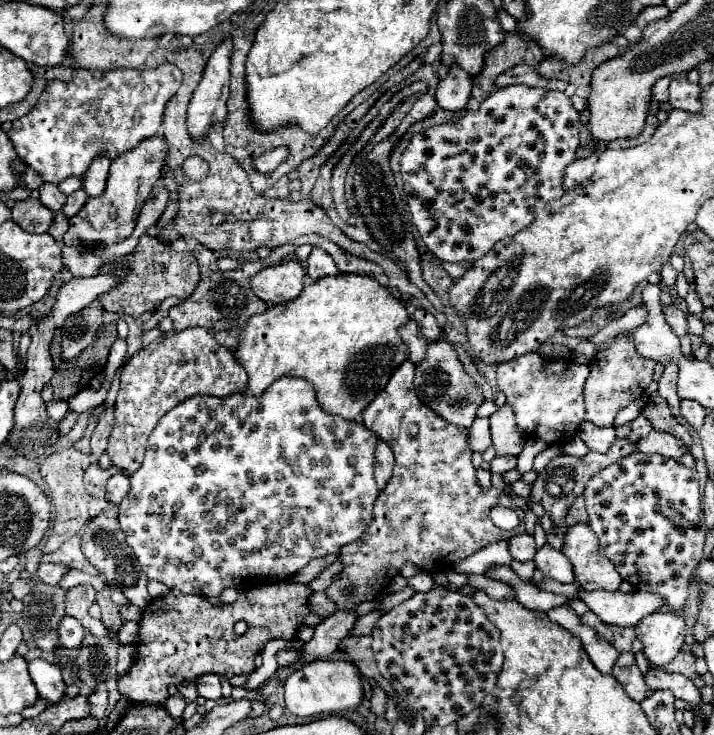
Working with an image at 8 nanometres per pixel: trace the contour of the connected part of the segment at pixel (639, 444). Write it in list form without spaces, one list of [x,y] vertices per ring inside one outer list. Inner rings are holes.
[[[652,430],[648,436],[642,436],[636,440],[636,450],[640,452],[658,452],[666,458],[680,458],[682,454],[686,454],[686,446],[672,434],[662,432],[662,430]]]

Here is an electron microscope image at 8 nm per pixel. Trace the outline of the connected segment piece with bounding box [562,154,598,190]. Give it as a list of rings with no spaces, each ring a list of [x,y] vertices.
[[[590,154],[588,158],[582,158],[582,160],[574,160],[572,164],[568,164],[566,168],[566,174],[564,174],[564,190],[570,190],[574,188],[576,184],[588,180],[594,172],[594,164],[598,160],[598,154]]]

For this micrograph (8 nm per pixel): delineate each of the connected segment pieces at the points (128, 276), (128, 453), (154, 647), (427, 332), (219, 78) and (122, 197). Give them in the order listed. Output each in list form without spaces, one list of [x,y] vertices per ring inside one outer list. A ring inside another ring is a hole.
[[[144,234],[132,254],[116,258],[114,262],[104,262],[100,266],[100,272],[108,272],[108,274],[114,274],[118,270],[128,270],[128,272],[120,278],[118,288],[112,288],[112,292],[106,292],[98,300],[102,302],[102,308],[108,312],[128,314],[134,318],[142,316],[144,312],[154,312],[164,298],[170,298],[170,296],[176,296],[180,300],[188,298],[200,280],[198,262],[194,254],[188,250],[184,238],[178,238],[166,244],[166,242],[160,242],[158,238]]]
[[[188,328],[158,338],[136,352],[120,374],[120,392],[114,406],[114,428],[108,438],[106,454],[112,464],[134,474],[142,460],[150,432],[158,420],[174,406],[196,394],[226,398],[246,390],[246,370],[234,360],[232,352],[220,346],[204,328]]]
[[[274,582],[242,592],[234,604],[213,605],[204,596],[186,595],[180,590],[170,590],[166,596],[154,598],[140,620],[136,660],[132,668],[118,678],[120,694],[138,704],[164,704],[170,684],[194,682],[208,672],[228,678],[250,674],[256,654],[268,640],[292,640],[300,626],[316,626],[320,622],[320,618],[308,610],[310,596],[312,590],[308,590],[306,584]],[[148,612],[158,614],[148,616]],[[238,620],[248,624],[244,634],[234,632]]]
[[[416,310],[412,318],[420,324],[420,330],[422,330],[422,334],[426,336],[426,340],[428,340],[428,342],[432,342],[432,340],[438,340],[438,338],[440,338],[442,330],[440,330],[440,326],[438,326],[436,318],[434,318],[430,312],[426,312],[426,310]]]
[[[224,40],[224,44],[220,44],[216,48],[216,52],[212,52],[202,80],[196,86],[192,100],[188,104],[188,132],[192,134],[192,138],[202,138],[212,124],[216,122],[224,122],[226,118],[226,100],[230,94],[230,58],[232,58],[232,40]]]
[[[152,136],[132,152],[124,152],[122,156],[112,160],[106,190],[96,198],[88,198],[84,208],[80,208],[80,212],[70,218],[70,228],[62,238],[64,244],[92,248],[96,244],[114,244],[128,238],[136,226],[144,202],[150,196],[152,186],[160,178],[160,170],[164,166],[166,154],[168,154],[168,144],[164,142],[164,138]]]

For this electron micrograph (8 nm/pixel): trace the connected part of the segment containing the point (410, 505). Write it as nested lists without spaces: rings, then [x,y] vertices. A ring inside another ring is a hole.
[[[406,360],[400,364],[400,368],[392,374],[392,380],[386,384],[384,392],[372,400],[372,404],[362,412],[364,426],[372,432],[376,432],[378,438],[382,438],[394,452],[396,464],[392,470],[392,478],[380,490],[376,504],[374,504],[374,514],[372,522],[368,524],[366,532],[362,534],[360,540],[354,540],[352,544],[346,544],[338,552],[338,562],[342,562],[342,572],[332,578],[332,584],[326,590],[326,596],[336,604],[336,610],[354,610],[362,602],[374,600],[382,588],[390,584],[390,580],[400,574],[400,568],[406,562],[414,562],[420,570],[434,572],[434,570],[446,570],[452,568],[454,562],[464,560],[484,548],[490,542],[498,540],[510,540],[516,534],[524,534],[524,510],[514,504],[514,500],[508,494],[502,494],[496,488],[482,490],[478,486],[474,466],[472,466],[472,450],[466,442],[466,428],[462,426],[452,426],[444,418],[440,418],[436,412],[432,412],[428,406],[424,406],[414,388],[414,364]],[[412,428],[418,430],[416,436],[412,436]],[[492,506],[506,506],[518,512],[520,524],[514,530],[500,530],[498,526],[492,524],[488,512]],[[348,588],[356,588],[352,594],[348,594]]]

